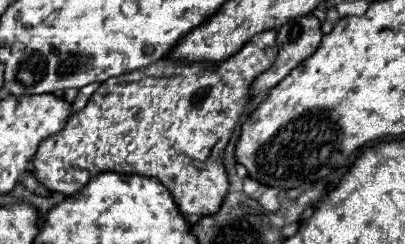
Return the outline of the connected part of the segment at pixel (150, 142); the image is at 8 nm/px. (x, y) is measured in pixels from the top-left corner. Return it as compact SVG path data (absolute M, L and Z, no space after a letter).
M268 30L256 34L240 52L224 62L212 64L174 64L172 60L158 60L140 72L142 76L130 78L110 78L100 84L92 94L84 110L70 114L64 128L42 140L38 154L32 158L34 176L50 192L60 192L64 196L74 196L80 192L90 178L102 172L122 172L122 174L142 174L152 176L170 188L174 202L184 216L210 216L218 212L226 192L228 178L222 166L220 152L226 148L232 130L250 102L248 90L252 80L266 72L276 58L276 32Z

